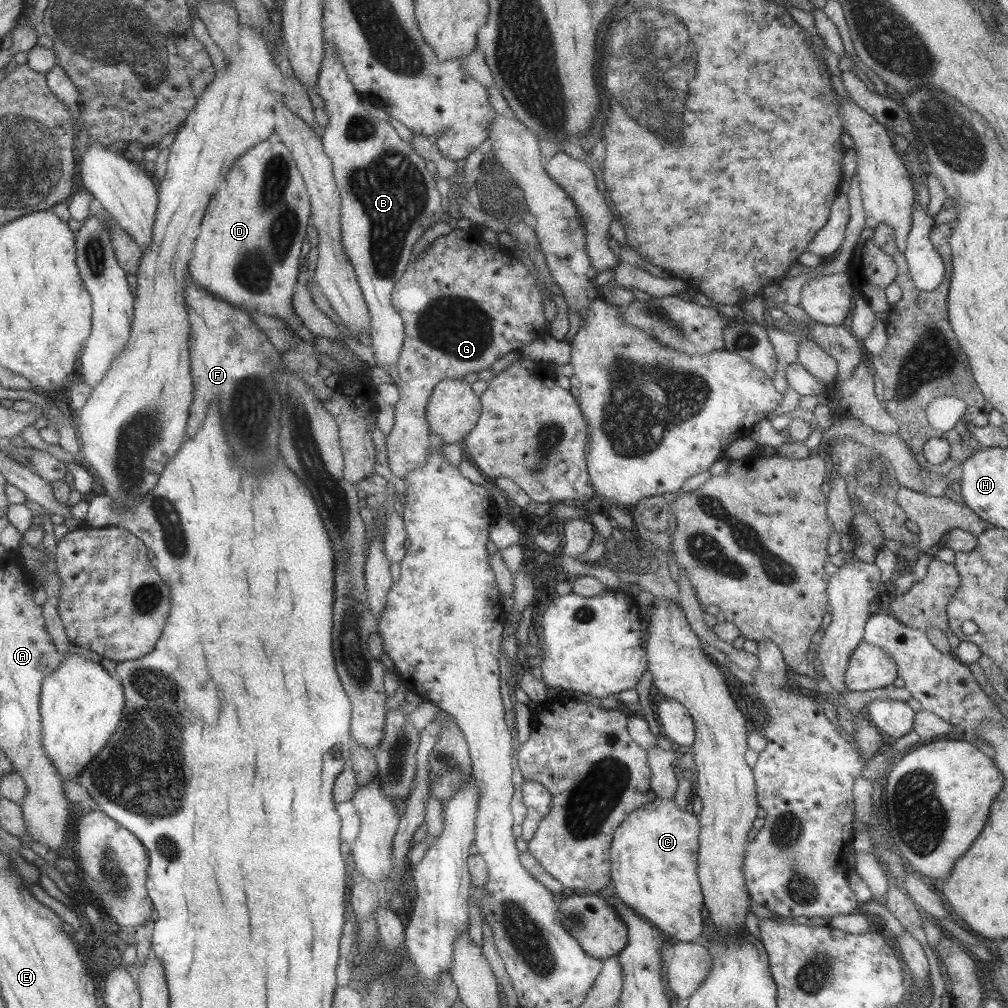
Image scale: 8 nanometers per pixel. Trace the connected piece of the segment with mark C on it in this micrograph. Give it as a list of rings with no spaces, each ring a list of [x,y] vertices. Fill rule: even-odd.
[[[635,713],[626,720],[626,729],[630,737],[640,749],[647,754],[648,765],[651,771],[650,787],[654,797],[651,802],[633,809],[614,830],[610,846],[610,883],[616,895],[629,905],[637,914],[645,917],[655,925],[665,936],[674,936],[681,942],[695,942],[703,930],[701,921],[702,892],[698,881],[698,834],[700,824],[696,814],[688,810],[680,810],[675,804],[673,796],[677,788],[677,779],[674,775],[672,762],[677,755],[672,751],[661,750],[656,745],[657,739],[649,731],[643,716]]]

